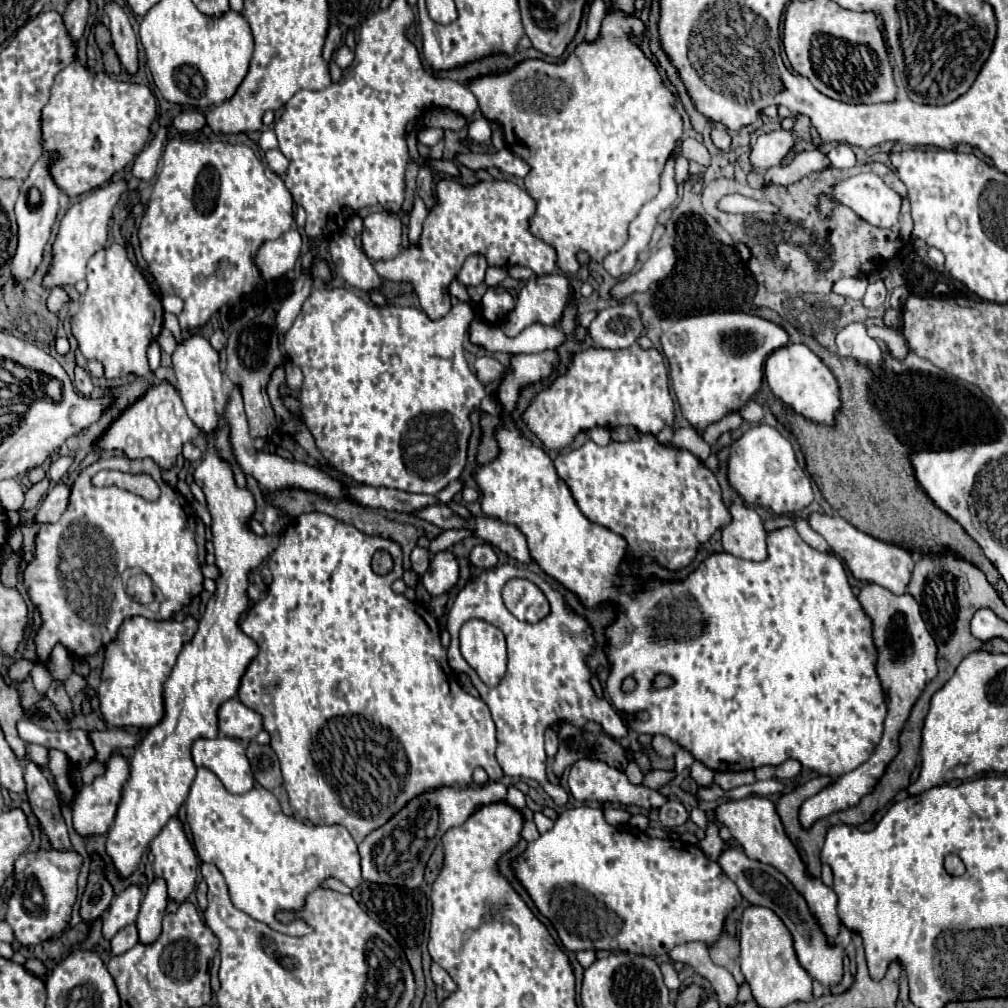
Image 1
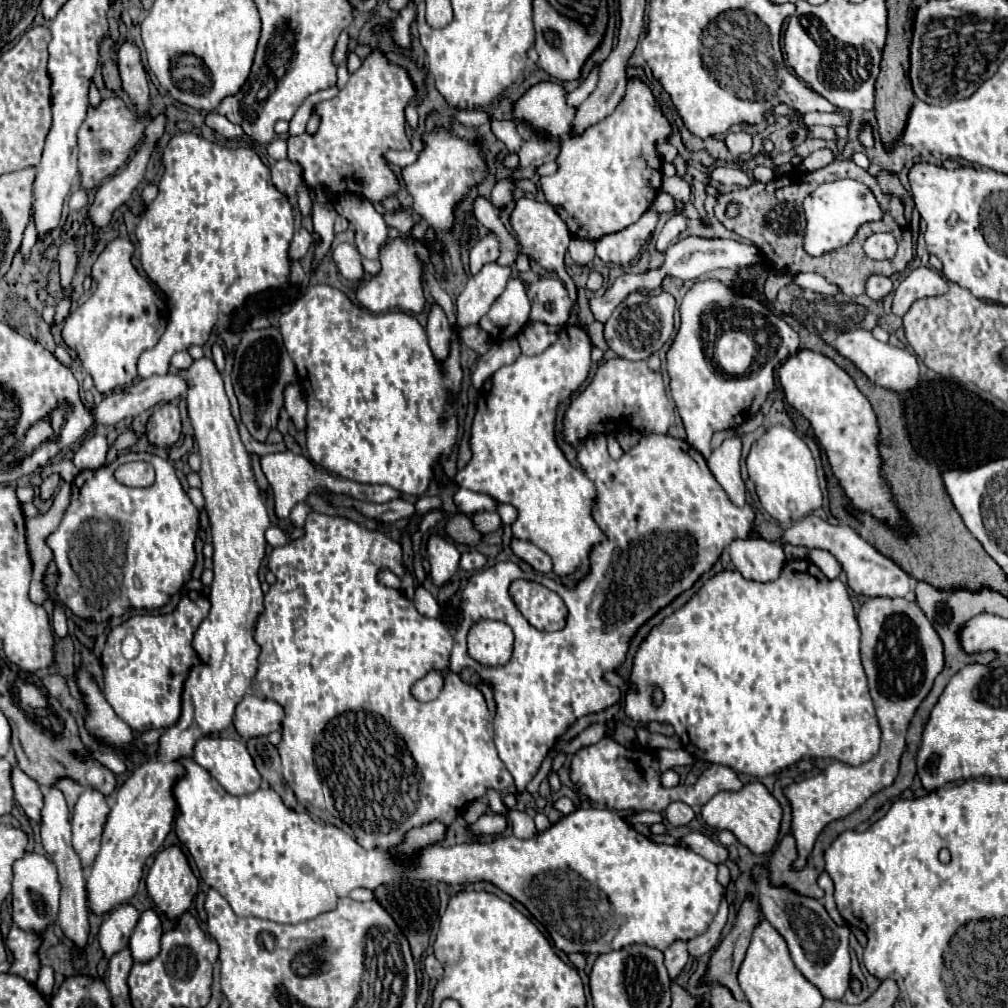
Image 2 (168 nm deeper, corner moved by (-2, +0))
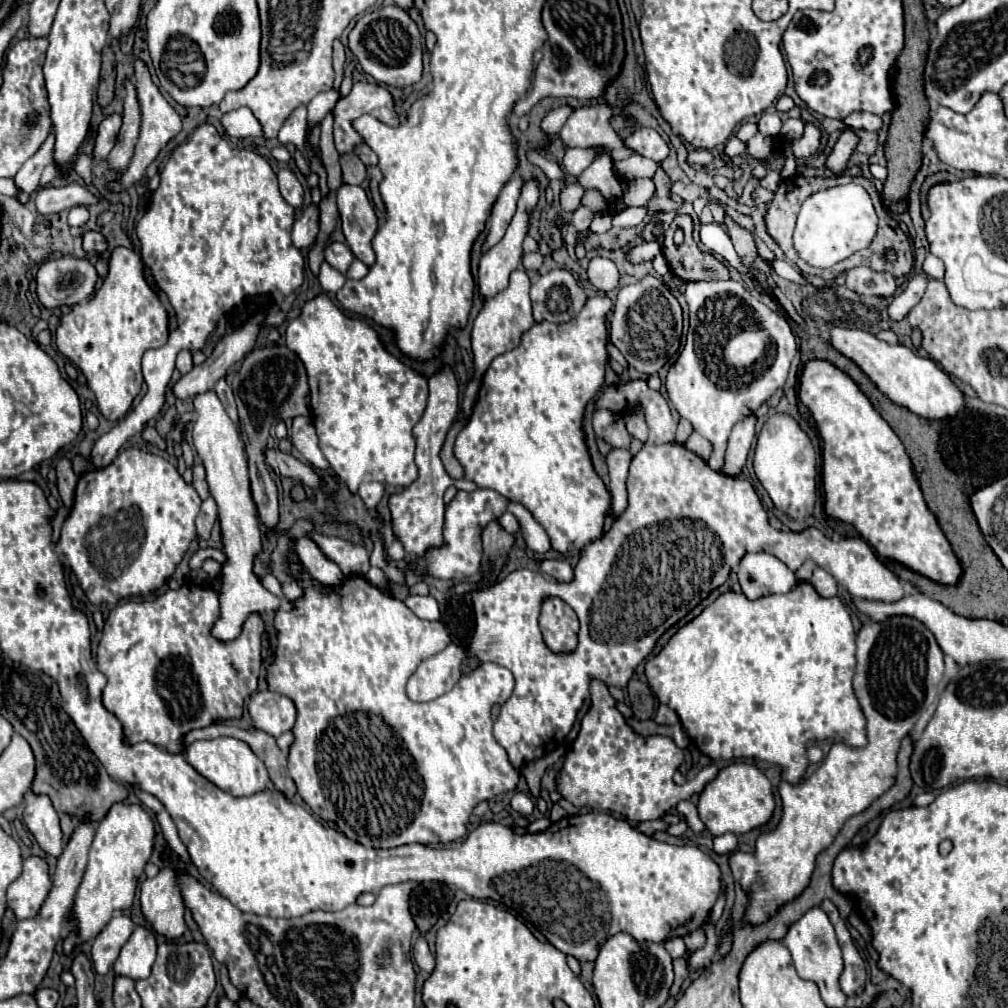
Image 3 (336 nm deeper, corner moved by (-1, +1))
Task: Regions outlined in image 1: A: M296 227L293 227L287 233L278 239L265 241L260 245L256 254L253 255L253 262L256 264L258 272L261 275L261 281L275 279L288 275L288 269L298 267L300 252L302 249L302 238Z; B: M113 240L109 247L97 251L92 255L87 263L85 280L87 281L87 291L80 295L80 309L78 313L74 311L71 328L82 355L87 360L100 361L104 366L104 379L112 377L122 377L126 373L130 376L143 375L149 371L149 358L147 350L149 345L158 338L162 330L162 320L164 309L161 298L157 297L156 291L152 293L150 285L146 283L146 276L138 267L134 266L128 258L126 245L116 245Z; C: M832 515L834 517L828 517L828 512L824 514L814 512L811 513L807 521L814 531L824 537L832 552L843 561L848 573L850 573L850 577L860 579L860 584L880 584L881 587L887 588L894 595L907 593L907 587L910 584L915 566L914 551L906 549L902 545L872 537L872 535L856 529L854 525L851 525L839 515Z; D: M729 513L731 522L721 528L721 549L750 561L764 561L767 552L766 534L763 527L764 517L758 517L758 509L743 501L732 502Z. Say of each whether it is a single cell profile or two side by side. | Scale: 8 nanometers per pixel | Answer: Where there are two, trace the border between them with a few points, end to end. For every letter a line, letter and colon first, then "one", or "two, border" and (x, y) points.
A: one
B: one
C: one
D: one

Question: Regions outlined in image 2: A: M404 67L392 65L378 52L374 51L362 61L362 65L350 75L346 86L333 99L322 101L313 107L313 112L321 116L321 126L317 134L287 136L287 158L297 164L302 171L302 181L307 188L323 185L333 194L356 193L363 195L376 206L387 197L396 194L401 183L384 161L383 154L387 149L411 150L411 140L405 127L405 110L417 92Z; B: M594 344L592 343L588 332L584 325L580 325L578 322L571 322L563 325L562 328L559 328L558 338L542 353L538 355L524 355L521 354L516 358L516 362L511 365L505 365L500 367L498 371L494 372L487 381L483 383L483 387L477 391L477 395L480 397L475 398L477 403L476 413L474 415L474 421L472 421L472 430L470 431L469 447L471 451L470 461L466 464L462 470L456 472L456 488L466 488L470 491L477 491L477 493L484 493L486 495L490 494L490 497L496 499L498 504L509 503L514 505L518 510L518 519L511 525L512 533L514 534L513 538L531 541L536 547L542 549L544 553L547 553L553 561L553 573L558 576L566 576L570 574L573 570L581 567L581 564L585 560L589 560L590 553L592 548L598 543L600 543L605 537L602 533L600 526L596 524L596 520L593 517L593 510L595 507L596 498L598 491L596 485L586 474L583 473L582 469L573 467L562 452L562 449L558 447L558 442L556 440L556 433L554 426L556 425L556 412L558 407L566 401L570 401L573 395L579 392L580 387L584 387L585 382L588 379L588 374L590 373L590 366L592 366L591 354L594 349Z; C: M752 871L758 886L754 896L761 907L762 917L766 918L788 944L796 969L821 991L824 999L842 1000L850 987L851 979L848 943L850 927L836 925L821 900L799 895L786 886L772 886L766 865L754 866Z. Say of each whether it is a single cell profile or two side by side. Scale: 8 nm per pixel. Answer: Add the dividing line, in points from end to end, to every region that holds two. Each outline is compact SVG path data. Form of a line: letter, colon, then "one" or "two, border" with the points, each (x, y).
A: one
B: one
C: one

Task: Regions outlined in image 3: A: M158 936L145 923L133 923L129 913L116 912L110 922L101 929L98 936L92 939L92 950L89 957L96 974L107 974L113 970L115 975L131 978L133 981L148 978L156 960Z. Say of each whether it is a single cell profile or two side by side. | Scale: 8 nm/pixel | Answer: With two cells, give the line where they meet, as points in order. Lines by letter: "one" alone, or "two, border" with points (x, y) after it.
A: two, border (137, 924), (120, 948), (116, 960), (111, 967), (112, 969)

